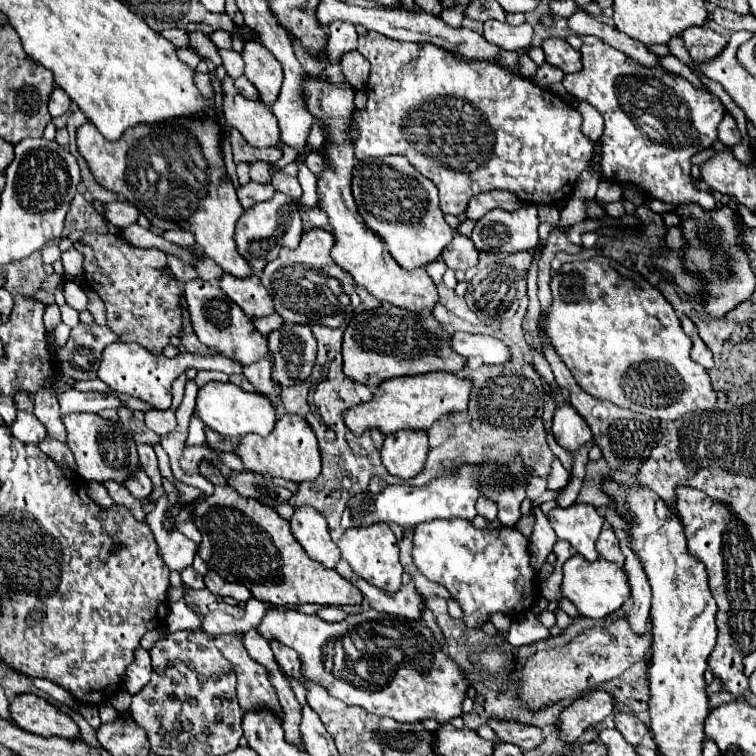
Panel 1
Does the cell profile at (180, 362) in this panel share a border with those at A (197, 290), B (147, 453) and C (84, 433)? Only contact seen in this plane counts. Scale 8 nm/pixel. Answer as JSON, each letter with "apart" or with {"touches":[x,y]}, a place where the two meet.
{"A":{"touches":[230,358]},"B":"apart","C":"apart"}

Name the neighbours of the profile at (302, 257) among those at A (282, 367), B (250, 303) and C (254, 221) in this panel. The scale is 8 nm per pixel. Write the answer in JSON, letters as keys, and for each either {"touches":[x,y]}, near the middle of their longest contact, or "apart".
{"A":{"touches":[298,323]},"B":{"touches":[268,293]},"C":{"touches":[281,249]}}

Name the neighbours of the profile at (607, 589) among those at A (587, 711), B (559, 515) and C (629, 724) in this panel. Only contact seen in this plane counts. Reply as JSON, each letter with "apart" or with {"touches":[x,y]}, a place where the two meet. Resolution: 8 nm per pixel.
{"A":"apart","B":{"touches":[586,558]},"C":"apart"}

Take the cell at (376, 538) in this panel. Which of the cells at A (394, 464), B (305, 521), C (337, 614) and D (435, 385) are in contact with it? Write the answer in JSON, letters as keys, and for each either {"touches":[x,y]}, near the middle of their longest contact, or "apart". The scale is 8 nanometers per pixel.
{"A":"apart","B":{"touches":[338,549]},"C":"apart","D":"apart"}

